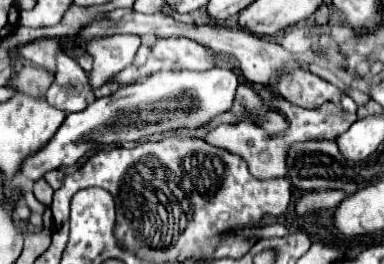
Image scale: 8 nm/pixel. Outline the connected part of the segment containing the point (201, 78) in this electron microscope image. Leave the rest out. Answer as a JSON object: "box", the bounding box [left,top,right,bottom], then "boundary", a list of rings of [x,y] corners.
{"box":[19,68,239,182],"boundary":[[[163,68],[149,78],[139,80],[137,84],[123,86],[115,94],[95,100],[81,112],[67,114],[57,134],[47,142],[47,146],[25,158],[19,172],[29,180],[37,182],[47,170],[71,166],[93,148],[111,144],[119,146],[121,142],[137,142],[139,138],[153,132],[167,132],[183,126],[203,126],[219,112],[231,108],[237,86],[239,76],[229,68],[211,68],[205,72],[173,72]]]}

